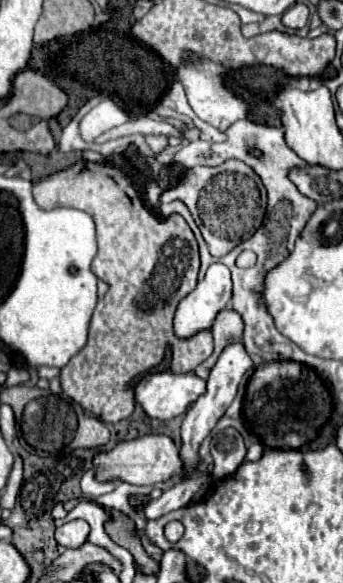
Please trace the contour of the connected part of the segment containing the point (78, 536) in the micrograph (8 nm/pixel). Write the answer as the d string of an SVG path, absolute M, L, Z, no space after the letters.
M74 519L56 527L56 541L64 547L80 547L86 541L88 531L90 527L84 519Z

